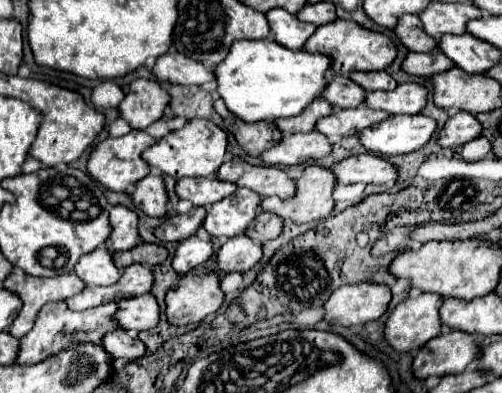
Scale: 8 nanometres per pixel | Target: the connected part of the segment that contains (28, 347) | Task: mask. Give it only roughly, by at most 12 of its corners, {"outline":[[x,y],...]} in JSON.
{"outline":[[66,301],[40,309],[20,339],[20,365],[40,363],[72,341],[116,327],[114,301],[80,313]]}

